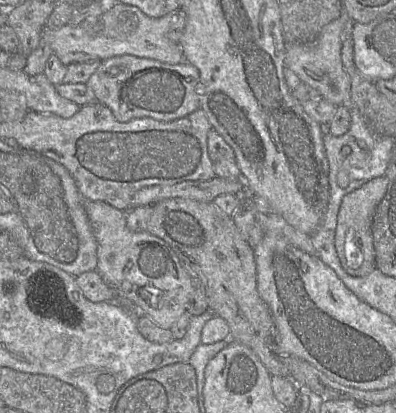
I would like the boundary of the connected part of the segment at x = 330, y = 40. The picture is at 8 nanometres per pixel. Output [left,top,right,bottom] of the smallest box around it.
[285,18,351,106]

